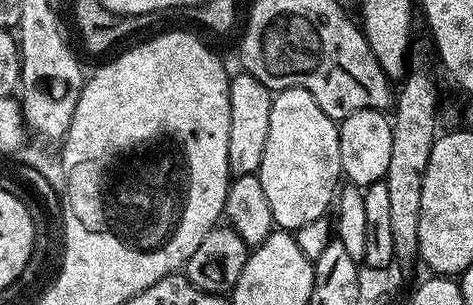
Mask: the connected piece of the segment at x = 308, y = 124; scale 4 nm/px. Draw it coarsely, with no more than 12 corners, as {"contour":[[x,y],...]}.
{"contour":[[311,92],[274,97],[259,171],[274,227],[330,213],[338,123]]}

